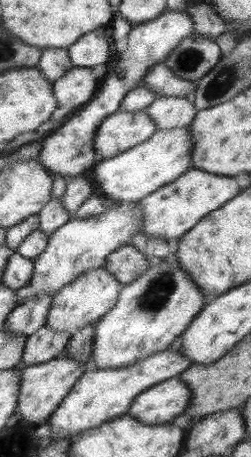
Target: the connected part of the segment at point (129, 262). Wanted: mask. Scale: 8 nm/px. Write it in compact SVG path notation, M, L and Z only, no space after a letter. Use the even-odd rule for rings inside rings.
M132 244L109 253L104 266L122 285L131 283L149 268L147 256Z

